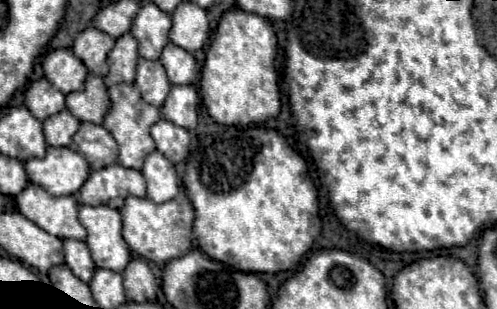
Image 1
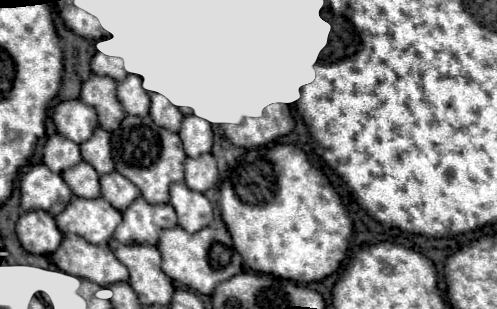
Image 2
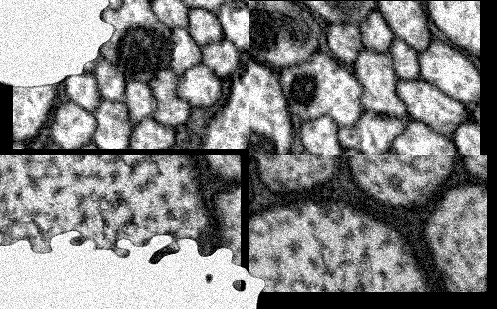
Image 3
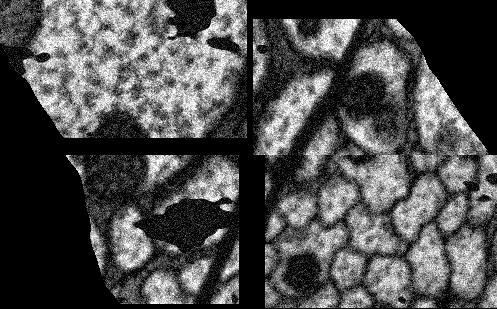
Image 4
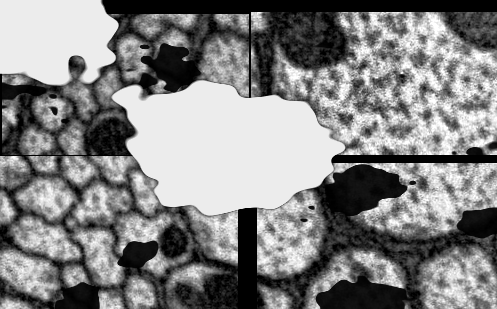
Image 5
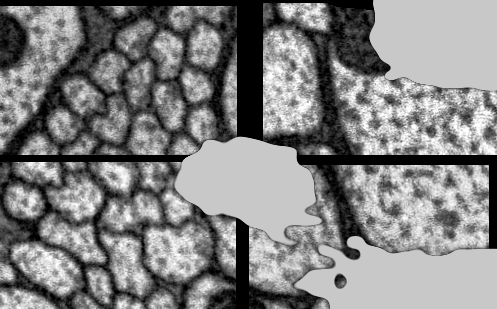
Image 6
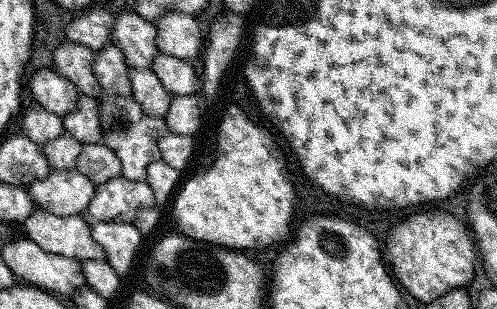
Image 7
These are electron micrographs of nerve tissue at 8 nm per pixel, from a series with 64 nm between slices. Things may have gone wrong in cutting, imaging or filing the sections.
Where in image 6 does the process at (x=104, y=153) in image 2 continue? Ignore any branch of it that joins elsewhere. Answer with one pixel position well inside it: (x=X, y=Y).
(x=112, y=128)

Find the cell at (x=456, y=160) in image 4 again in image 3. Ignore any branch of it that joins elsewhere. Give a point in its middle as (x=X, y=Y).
(x=374, y=30)

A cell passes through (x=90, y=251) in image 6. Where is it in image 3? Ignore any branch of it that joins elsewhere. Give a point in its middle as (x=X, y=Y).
(x=425, y=102)

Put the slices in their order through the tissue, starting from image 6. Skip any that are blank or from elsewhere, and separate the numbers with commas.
6, 1, 7, 4, 5, 2, 3

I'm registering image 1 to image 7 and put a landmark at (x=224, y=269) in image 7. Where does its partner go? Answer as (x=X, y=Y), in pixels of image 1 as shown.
(x=237, y=293)

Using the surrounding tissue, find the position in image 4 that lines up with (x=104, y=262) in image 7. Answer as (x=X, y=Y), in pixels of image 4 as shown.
(x=434, y=220)

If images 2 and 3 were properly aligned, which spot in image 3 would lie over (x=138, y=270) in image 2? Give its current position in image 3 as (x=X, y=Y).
(x=383, y=90)

